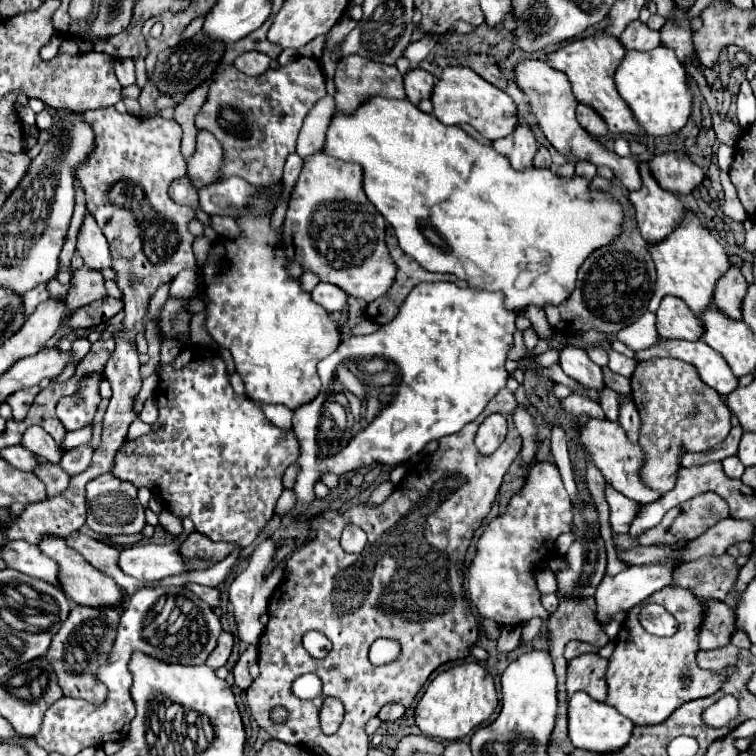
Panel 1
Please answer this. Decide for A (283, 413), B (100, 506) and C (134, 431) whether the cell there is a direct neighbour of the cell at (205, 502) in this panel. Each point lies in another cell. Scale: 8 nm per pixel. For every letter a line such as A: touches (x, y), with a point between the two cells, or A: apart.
A: touches (269, 419)
B: touches (124, 480)
C: touches (145, 434)

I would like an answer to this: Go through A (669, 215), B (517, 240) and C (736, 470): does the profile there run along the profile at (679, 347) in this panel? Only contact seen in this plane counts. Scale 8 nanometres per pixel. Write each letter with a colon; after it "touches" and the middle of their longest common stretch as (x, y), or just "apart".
A: apart
B: apart
C: apart

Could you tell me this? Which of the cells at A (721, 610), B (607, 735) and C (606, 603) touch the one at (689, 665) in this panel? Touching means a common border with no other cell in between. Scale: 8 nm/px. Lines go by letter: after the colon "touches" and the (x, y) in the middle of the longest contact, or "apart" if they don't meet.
A: touches (699, 626)
B: touches (619, 712)
C: touches (647, 597)

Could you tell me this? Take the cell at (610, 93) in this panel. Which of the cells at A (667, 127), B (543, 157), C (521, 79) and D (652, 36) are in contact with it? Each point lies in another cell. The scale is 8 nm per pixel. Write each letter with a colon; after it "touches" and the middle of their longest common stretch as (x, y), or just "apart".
A: touches (623, 98)
B: apart
C: touches (567, 79)
D: touches (622, 43)

